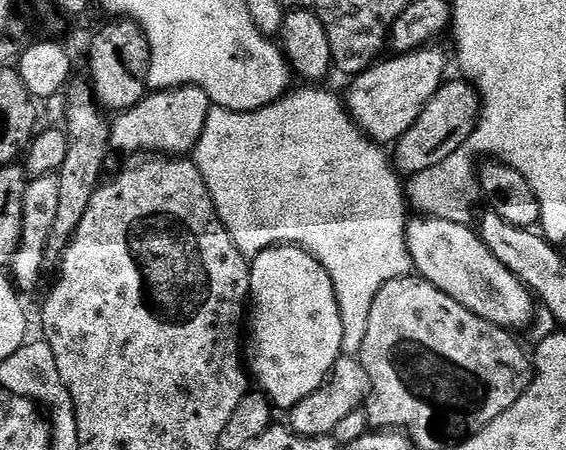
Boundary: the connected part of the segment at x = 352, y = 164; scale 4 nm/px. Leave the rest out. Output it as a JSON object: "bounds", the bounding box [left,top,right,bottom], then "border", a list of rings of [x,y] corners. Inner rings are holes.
{"bounds":[192,85,415,357],"border":[[[318,85],[303,86],[303,91],[297,89],[277,99],[272,105],[261,107],[259,111],[226,111],[223,107],[214,107],[211,110],[208,121],[204,125],[204,133],[192,152],[195,165],[200,169],[200,177],[204,177],[204,185],[208,185],[208,193],[214,202],[214,208],[218,211],[220,221],[228,229],[236,249],[247,257],[253,257],[269,247],[289,245],[303,247],[332,277],[332,285],[336,289],[336,301],[340,305],[340,321],[344,325],[344,341],[342,342],[342,354],[346,357],[361,356],[364,337],[368,334],[368,316],[372,314],[372,301],[376,301],[376,293],[388,285],[388,281],[403,279],[405,275],[415,270],[413,258],[409,253],[406,243],[406,227],[408,222],[408,200],[404,190],[403,180],[396,170],[391,156],[386,155],[381,146],[375,143],[369,135],[355,122],[353,114],[330,91],[321,91]]]}

